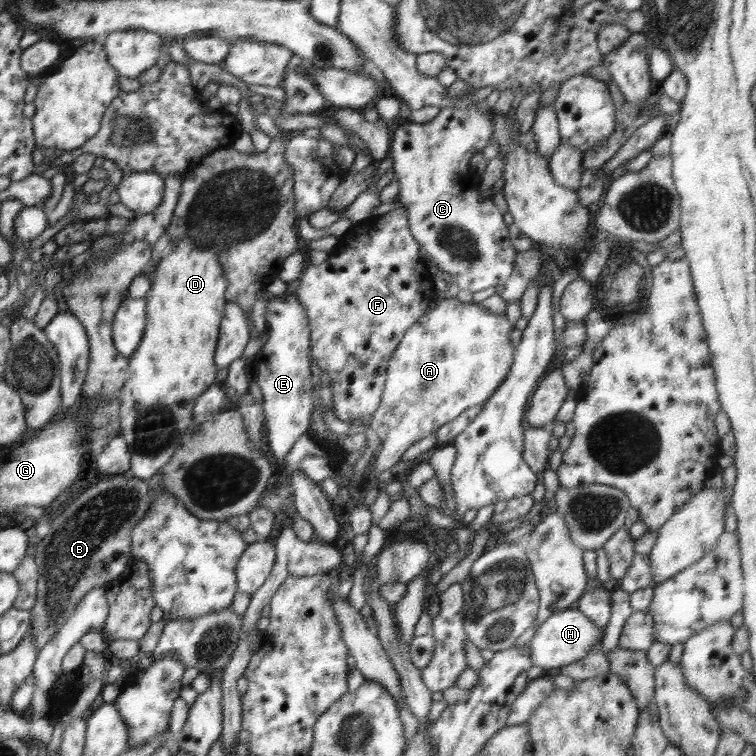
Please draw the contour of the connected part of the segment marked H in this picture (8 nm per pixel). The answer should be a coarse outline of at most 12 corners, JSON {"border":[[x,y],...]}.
{"border":[[576,607],[554,612],[530,639],[545,671],[572,664],[605,630]]}

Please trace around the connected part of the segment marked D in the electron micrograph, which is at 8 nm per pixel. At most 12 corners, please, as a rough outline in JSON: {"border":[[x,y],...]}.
{"border":[[171,243],[120,391],[134,478],[151,480],[216,384],[218,252]]}

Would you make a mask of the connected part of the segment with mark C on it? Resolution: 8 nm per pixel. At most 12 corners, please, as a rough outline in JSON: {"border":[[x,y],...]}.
{"border":[[478,107],[405,122],[389,154],[409,231],[462,290],[508,280],[516,249],[470,158]]}

